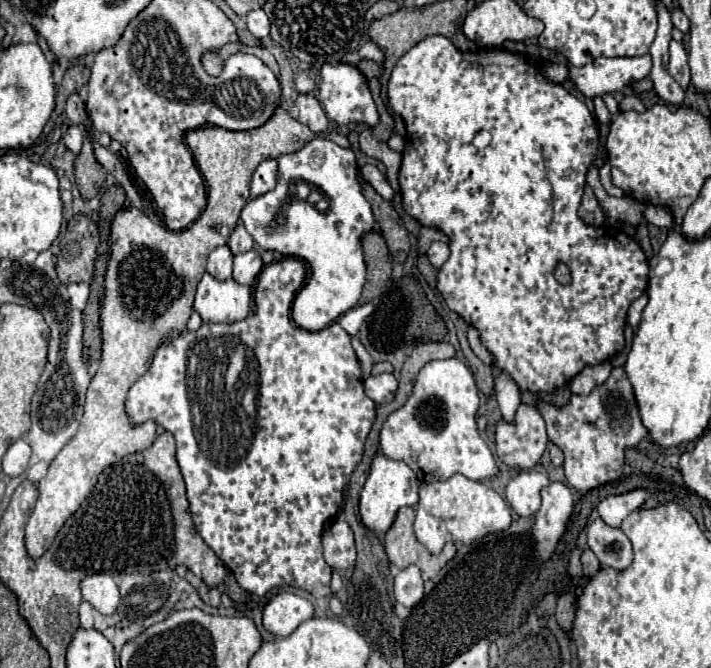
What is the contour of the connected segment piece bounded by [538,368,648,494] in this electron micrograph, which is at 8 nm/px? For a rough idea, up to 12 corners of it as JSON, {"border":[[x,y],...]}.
{"border":[[614,368],[564,408],[542,402],[566,482],[582,494],[618,480],[648,434]]}

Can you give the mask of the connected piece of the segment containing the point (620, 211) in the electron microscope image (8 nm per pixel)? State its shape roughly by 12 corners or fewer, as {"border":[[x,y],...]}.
{"border":[[590,166],[586,184],[594,190],[608,224],[640,226],[644,204],[608,196]]}

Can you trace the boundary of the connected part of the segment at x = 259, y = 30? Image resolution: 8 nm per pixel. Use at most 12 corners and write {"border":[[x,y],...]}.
{"border":[[252,10],[246,16],[254,38],[268,36],[270,22],[264,10]]}

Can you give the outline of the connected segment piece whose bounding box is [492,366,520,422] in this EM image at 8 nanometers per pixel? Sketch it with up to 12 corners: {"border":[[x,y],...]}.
{"border":[[496,366],[496,400],[502,418],[514,422],[520,392]]}

